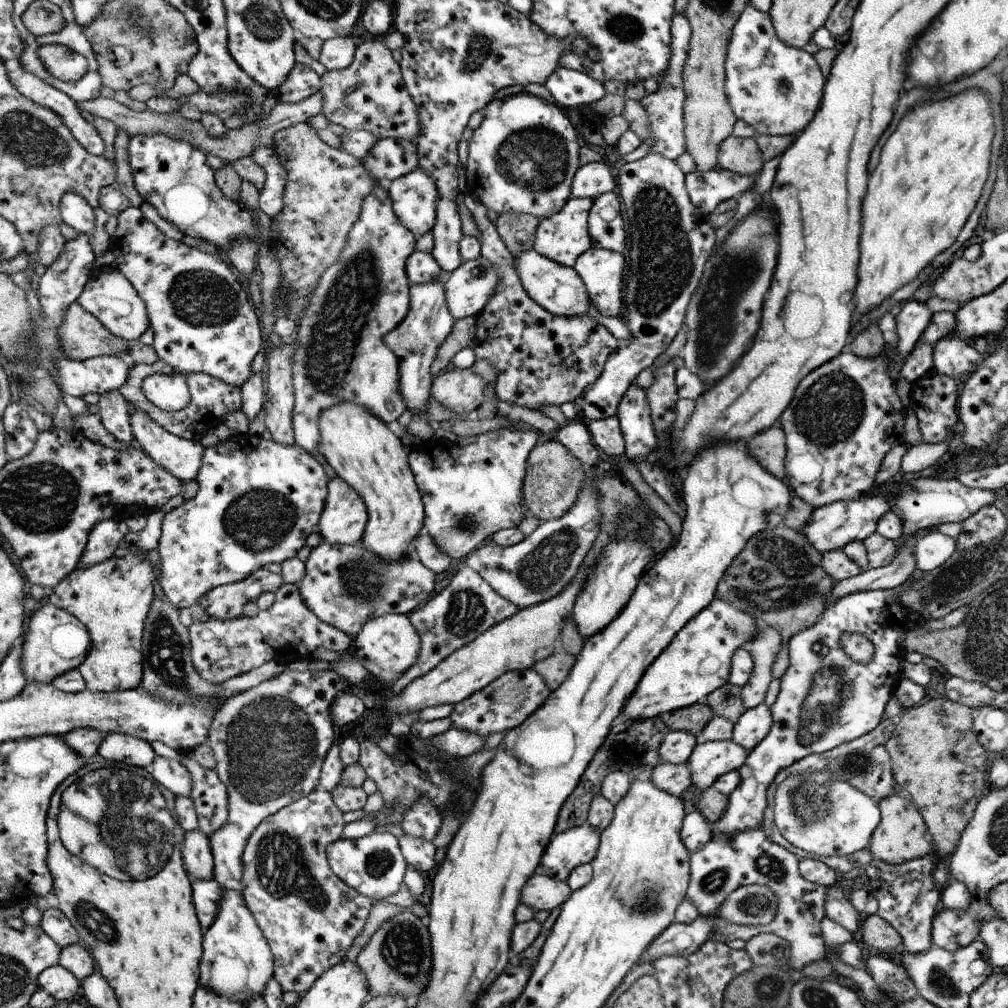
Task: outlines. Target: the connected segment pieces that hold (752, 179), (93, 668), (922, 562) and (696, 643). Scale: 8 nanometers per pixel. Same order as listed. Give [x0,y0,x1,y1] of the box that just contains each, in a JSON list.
[[686,166,756,216],[47,551,160,692],[913,529,957,572],[623,599,760,721]]

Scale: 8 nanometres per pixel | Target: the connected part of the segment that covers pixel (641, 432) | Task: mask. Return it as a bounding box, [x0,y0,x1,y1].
[615,381,656,460]

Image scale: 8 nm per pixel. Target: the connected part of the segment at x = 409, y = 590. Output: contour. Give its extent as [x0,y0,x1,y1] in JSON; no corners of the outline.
[299,539,434,640]

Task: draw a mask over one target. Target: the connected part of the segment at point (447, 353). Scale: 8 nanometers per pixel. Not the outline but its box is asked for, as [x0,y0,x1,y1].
[431,315,477,378]

